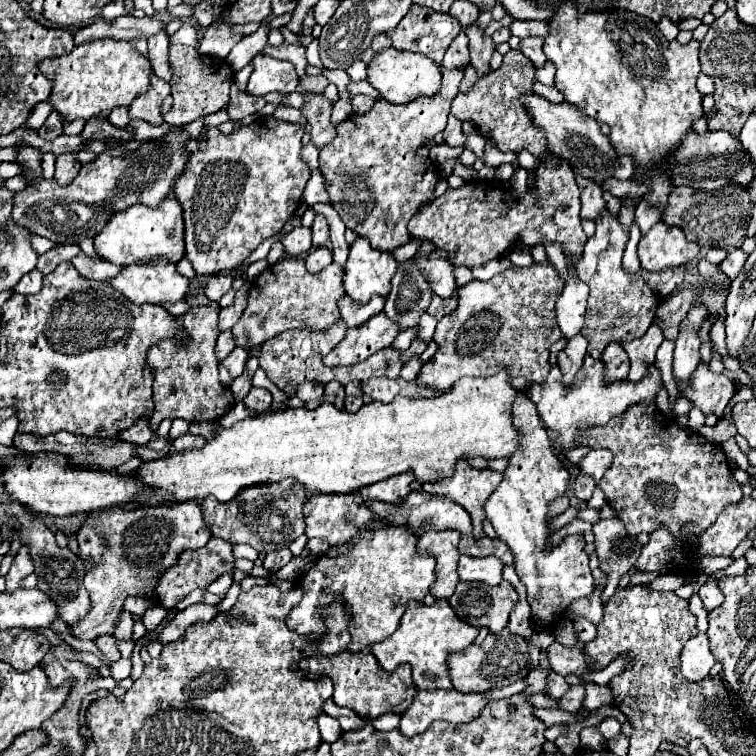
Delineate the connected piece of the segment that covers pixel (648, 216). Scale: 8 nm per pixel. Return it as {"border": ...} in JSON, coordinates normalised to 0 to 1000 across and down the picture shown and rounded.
{"border":[[[847,266],[841,271],[841,290],[839,290],[847,300],[847,308],[857,308],[857,303],[873,292],[873,282],[870,276],[865,276],[860,269],[854,266]]]}

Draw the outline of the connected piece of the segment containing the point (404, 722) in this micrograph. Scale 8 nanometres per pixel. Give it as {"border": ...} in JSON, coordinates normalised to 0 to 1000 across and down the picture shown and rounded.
{"border":[[[553,914],[548,930],[540,940],[532,943],[529,970],[534,975],[548,975],[561,970],[574,954],[595,954],[595,956],[616,956],[638,940],[646,930],[638,919],[630,917],[608,917],[598,914]]]}

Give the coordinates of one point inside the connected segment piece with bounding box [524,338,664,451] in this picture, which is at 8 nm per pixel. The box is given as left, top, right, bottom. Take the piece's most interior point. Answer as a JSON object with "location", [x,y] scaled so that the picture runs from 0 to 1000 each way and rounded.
{"location":[753,542]}

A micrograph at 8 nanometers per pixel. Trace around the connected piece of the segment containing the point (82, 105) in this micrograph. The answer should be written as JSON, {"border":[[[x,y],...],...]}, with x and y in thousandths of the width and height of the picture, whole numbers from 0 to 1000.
{"border":[[[130,52],[122,57],[101,60],[93,70],[74,78],[58,78],[50,83],[53,94],[71,107],[66,134],[82,157],[138,157],[151,142],[169,142],[172,134],[198,118],[201,86],[177,65],[175,54]]]}

